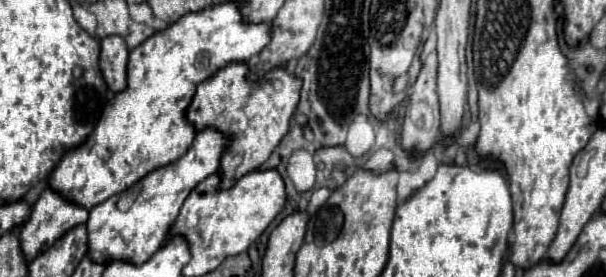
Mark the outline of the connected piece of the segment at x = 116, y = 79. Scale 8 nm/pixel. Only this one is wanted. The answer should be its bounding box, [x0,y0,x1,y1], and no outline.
[100,35,128,93]

